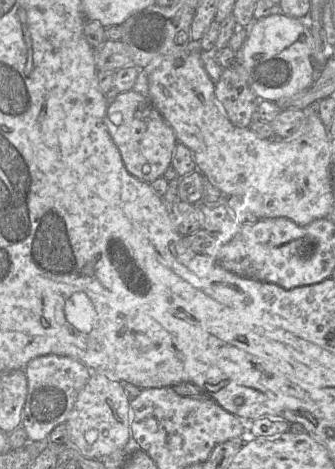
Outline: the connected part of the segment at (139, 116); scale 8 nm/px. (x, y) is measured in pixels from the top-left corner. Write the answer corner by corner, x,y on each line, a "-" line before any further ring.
133,90
119,93
106,107
105,127
119,151
124,166
135,178
151,184
163,177
172,165
178,140
150,98

